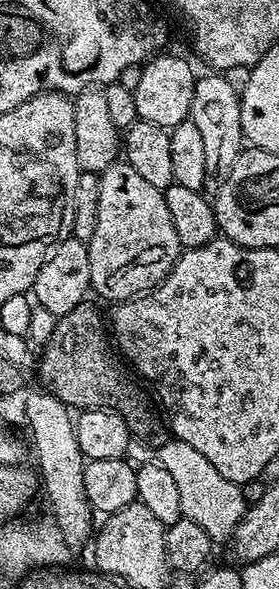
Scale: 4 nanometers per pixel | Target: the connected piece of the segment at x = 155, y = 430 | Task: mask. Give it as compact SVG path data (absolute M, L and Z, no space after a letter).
M80 302L75 308L71 308L71 312L58 317L54 331L44 343L45 351L40 351L39 354L40 385L45 392L53 394L74 411L104 408L119 412L119 416L127 420L130 435L138 442L144 442L153 448L167 444L171 441L168 425L163 421L146 387L134 377L130 367L115 349L106 319L105 322L101 319L100 312L91 302Z

